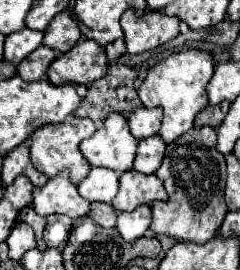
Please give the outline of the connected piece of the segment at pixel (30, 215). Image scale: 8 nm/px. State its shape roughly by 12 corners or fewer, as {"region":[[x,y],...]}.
{"region":[[32,207],[20,211],[20,221],[28,223],[36,235],[36,249],[48,249],[42,231],[46,219]]}

